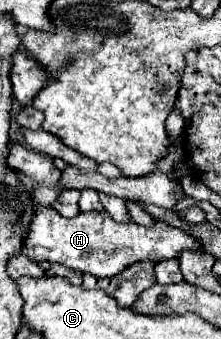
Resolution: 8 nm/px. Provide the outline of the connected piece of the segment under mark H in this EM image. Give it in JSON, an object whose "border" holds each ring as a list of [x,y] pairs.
{"border":[[[37,206],[31,218],[31,232],[27,232],[27,240],[23,242],[23,252],[35,262],[51,262],[65,264],[71,270],[79,270],[91,276],[117,276],[123,268],[131,266],[139,260],[161,262],[167,258],[177,258],[181,250],[201,250],[191,234],[181,228],[169,226],[165,222],[157,222],[151,228],[139,224],[121,224],[115,222],[107,212],[79,212],[75,218],[63,218],[51,206]]]}

